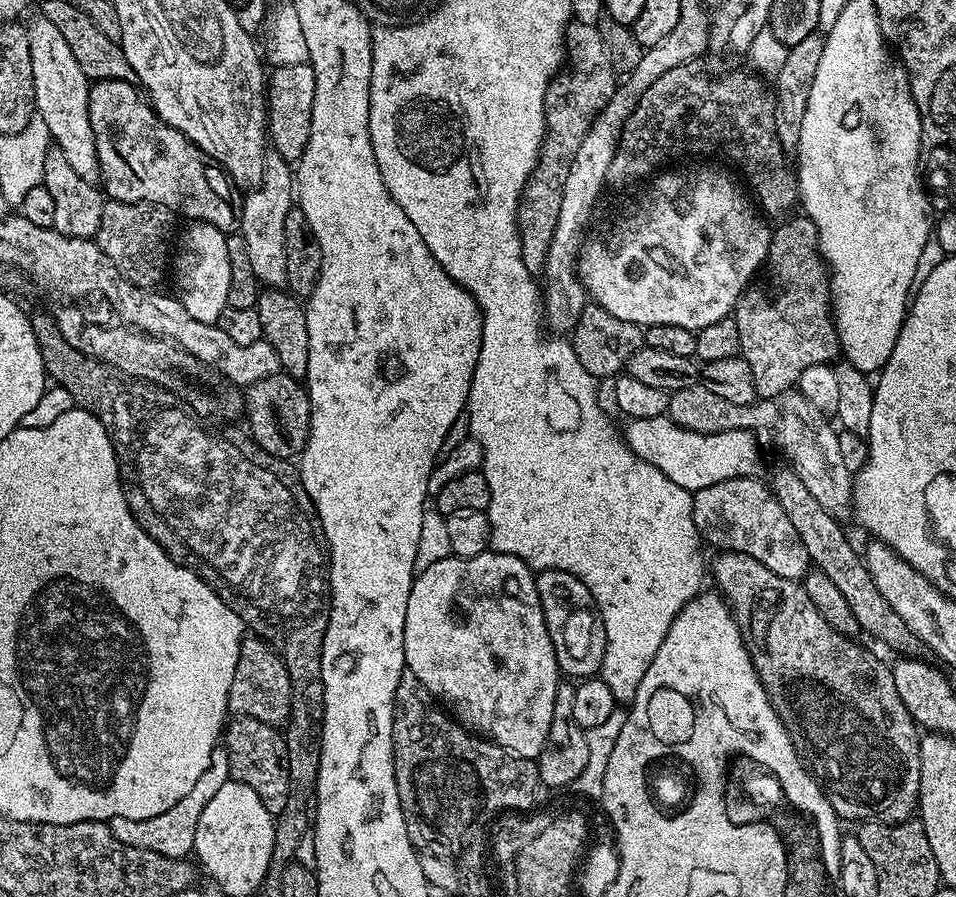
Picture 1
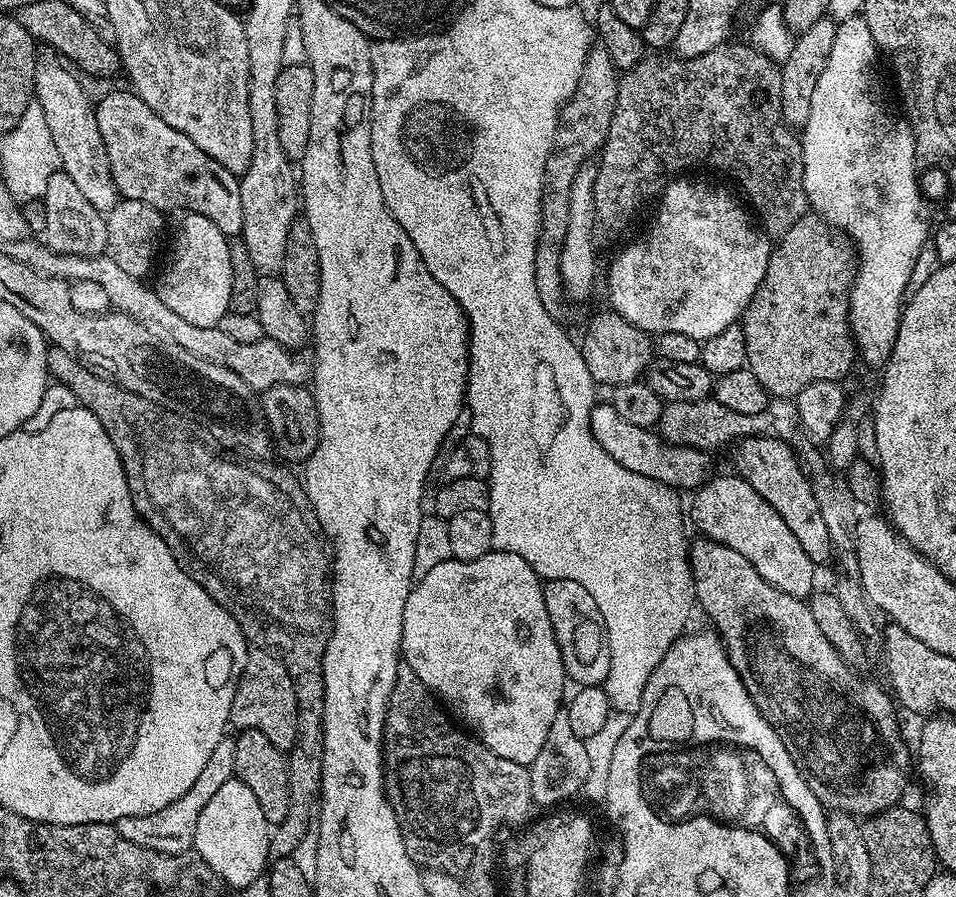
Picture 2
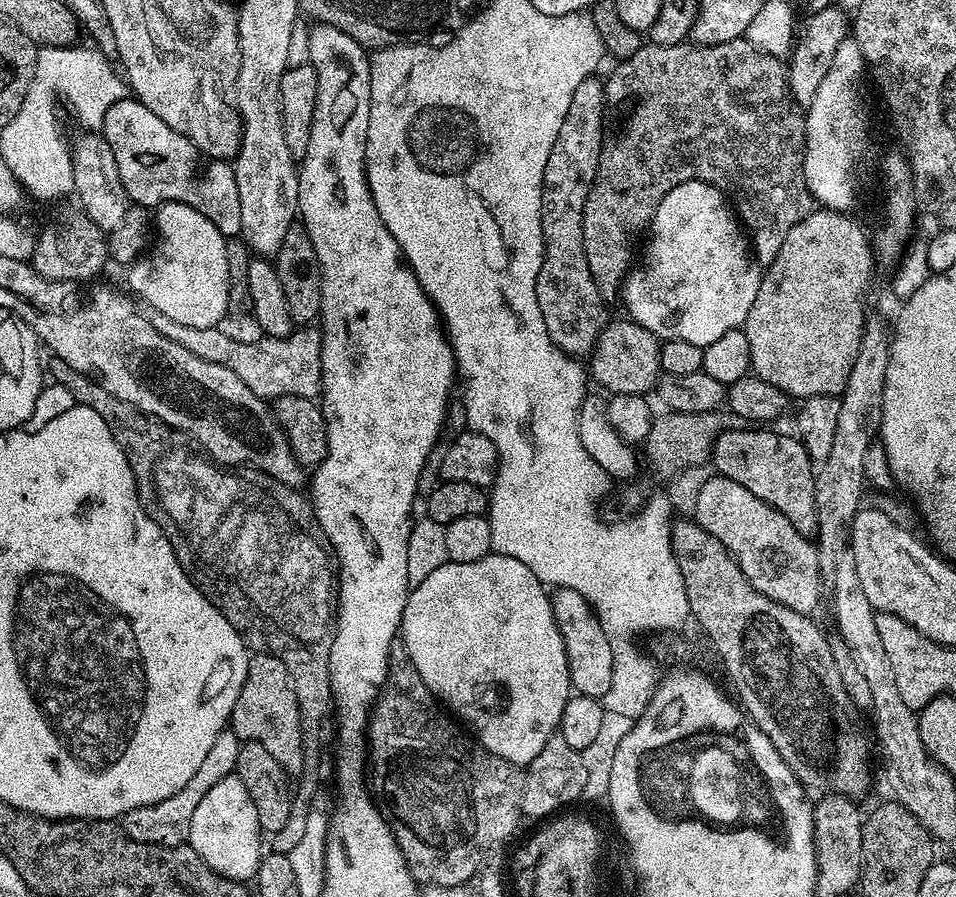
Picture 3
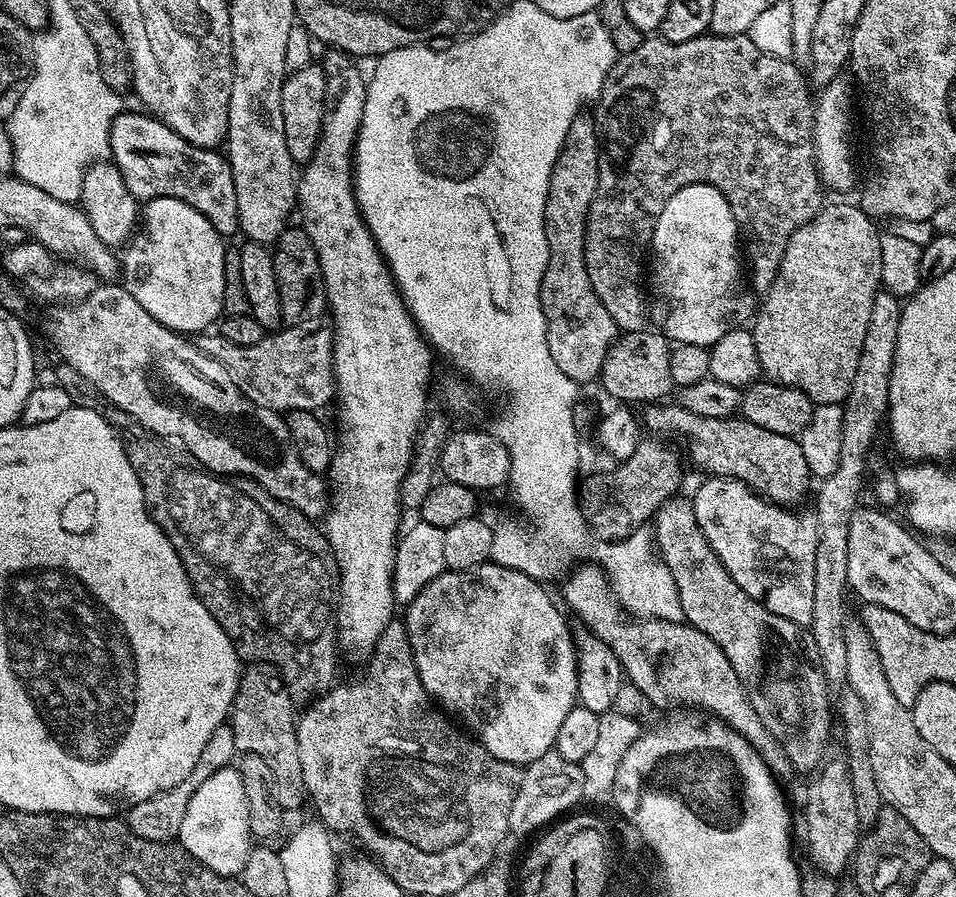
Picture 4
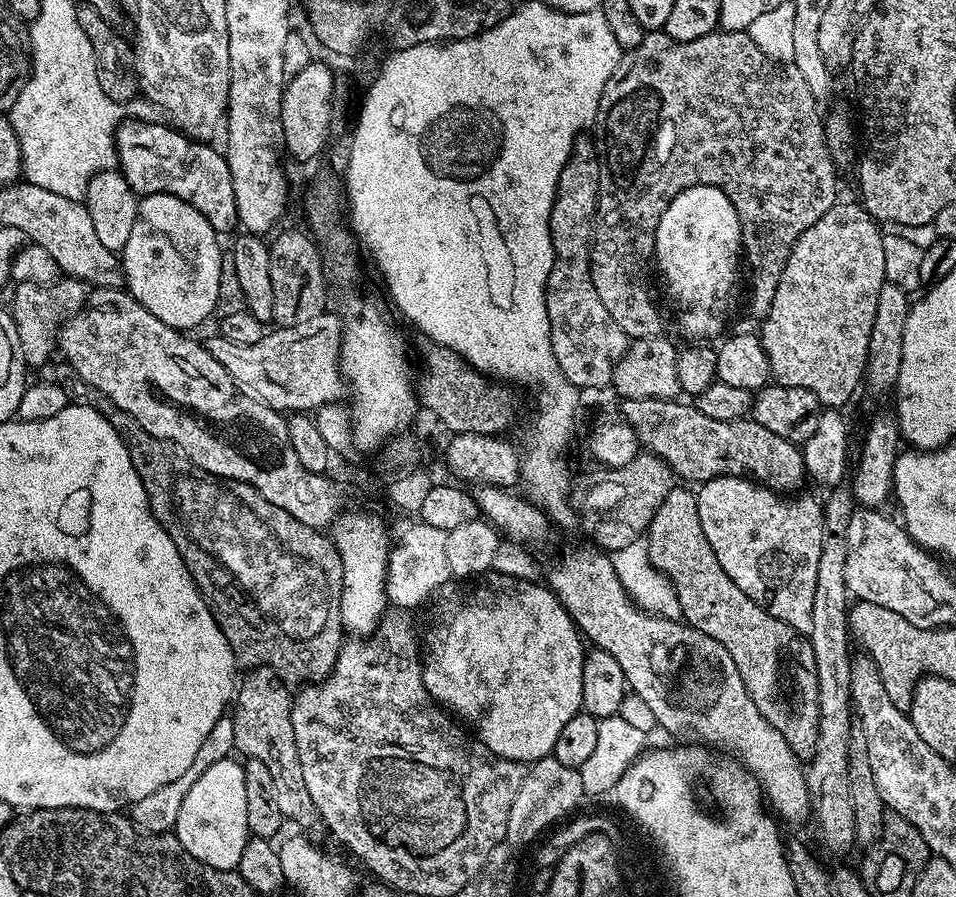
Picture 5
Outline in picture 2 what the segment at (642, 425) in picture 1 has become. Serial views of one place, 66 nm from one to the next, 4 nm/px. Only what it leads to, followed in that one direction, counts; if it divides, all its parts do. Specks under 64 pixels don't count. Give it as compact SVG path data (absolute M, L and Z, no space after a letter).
M597 402L592 405L590 430L598 446L602 446L602 450L606 450L606 454L610 454L614 462L618 462L626 470L634 470L634 474L649 476L658 482L670 485L671 488L695 490L705 483L709 475L708 458L710 456L707 451L702 448L670 444L661 439L651 428L634 426L626 422L626 418L622 418L618 410L614 410L611 402L604 402L604 404Z

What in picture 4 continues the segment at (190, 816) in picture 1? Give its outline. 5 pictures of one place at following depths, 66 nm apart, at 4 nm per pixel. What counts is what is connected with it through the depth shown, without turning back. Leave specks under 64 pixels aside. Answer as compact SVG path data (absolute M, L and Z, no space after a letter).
M221 726L218 730L214 730L214 734L210 734L210 742L206 742L202 754L198 754L194 770L190 770L190 774L186 774L186 778L178 782L178 786L159 792L154 798L146 798L146 802L138 802L127 809L126 823L129 830L138 834L138 838L146 838L150 842L175 841L182 830L182 817L186 815L186 806L190 806L190 798L194 798L194 790L198 790L198 786L202 786L202 782L206 782L210 774L218 774L218 770L229 767L237 756L231 727Z

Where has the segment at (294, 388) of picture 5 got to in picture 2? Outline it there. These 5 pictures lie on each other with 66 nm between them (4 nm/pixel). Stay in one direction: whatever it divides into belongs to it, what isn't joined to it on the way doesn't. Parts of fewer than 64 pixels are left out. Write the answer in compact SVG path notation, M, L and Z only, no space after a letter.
M36 238L15 240L14 243L7 245L6 251L8 255L18 258L18 262L26 262L26 266L30 266L35 272L40 272L44 276L56 276L59 280L69 282L85 280L88 284L97 284L108 295L108 300L112 303L109 305L115 311L125 312L126 315L133 316L137 322L142 326L146 326L156 336L174 342L174 346L182 346L182 350L190 350L190 354L194 354L206 362L214 362L226 370L234 370L234 374L238 374L238 378L242 378L242 382L246 382L246 386L250 386L253 392L257 394L263 394L270 386L304 384L309 379L310 364L305 357L303 360L300 354L293 354L289 349L278 346L278 342L267 338L258 342L233 342L228 335L222 334L222 330L218 326L215 328L194 326L191 322L186 322L180 315L174 314L174 310L170 310L170 306L166 306L166 302L162 302L162 298L157 294L155 287L148 285L147 288L143 279L126 274L126 270L120 269L107 254L100 256L66 256L62 253L52 252L44 242Z

